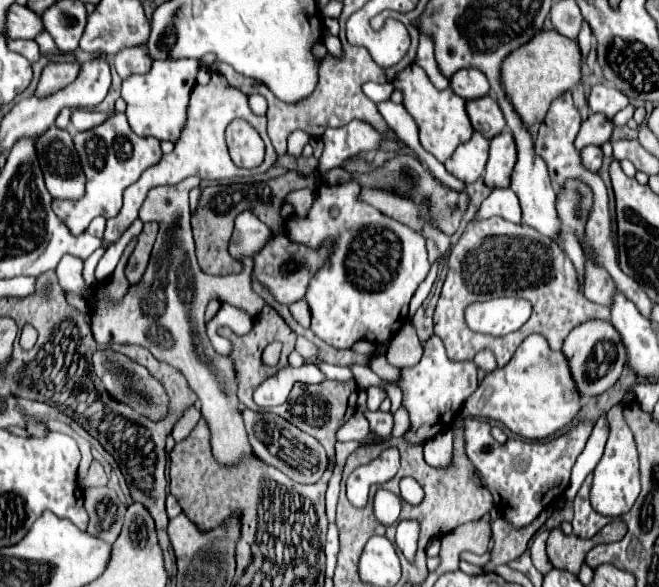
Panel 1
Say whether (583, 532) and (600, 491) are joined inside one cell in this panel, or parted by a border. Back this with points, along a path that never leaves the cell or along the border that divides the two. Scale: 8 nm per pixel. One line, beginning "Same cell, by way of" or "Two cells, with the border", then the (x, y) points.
Two cells, with the border (593, 472), (593, 482), (589, 493), (591, 506), (599, 514), (602, 514), (603, 516), (611, 516), (614, 518)

